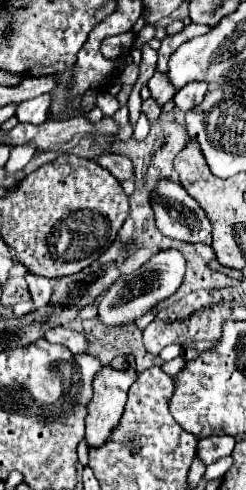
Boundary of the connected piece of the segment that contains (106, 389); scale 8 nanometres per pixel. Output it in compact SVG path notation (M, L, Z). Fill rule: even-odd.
M104 365L94 377L94 397L86 415L86 441L88 447L100 447L108 439L114 425L118 425L124 411L128 389L136 381L134 367L114 369Z

